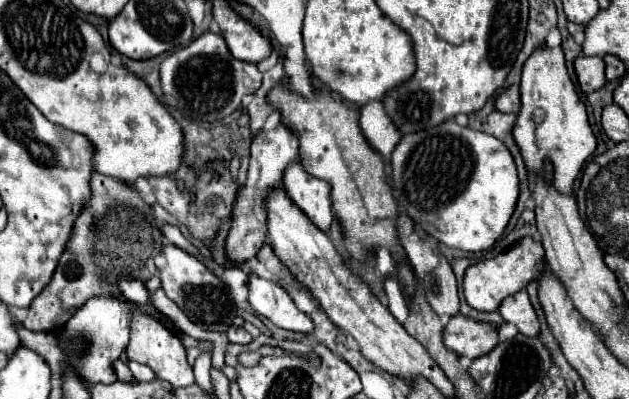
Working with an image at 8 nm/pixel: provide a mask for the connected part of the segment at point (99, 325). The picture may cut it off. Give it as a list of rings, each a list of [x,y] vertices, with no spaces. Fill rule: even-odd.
[[[92,297],[86,301],[78,313],[68,321],[66,333],[76,333],[88,337],[88,347],[86,353],[82,353],[76,363],[78,371],[88,383],[114,383],[118,377],[112,369],[112,363],[120,357],[120,353],[128,345],[128,335],[130,335],[130,323],[132,323],[132,313],[142,311],[148,317],[156,317],[160,321],[160,313],[152,305],[140,305],[140,303],[130,303],[130,301],[120,301],[118,297]]]

